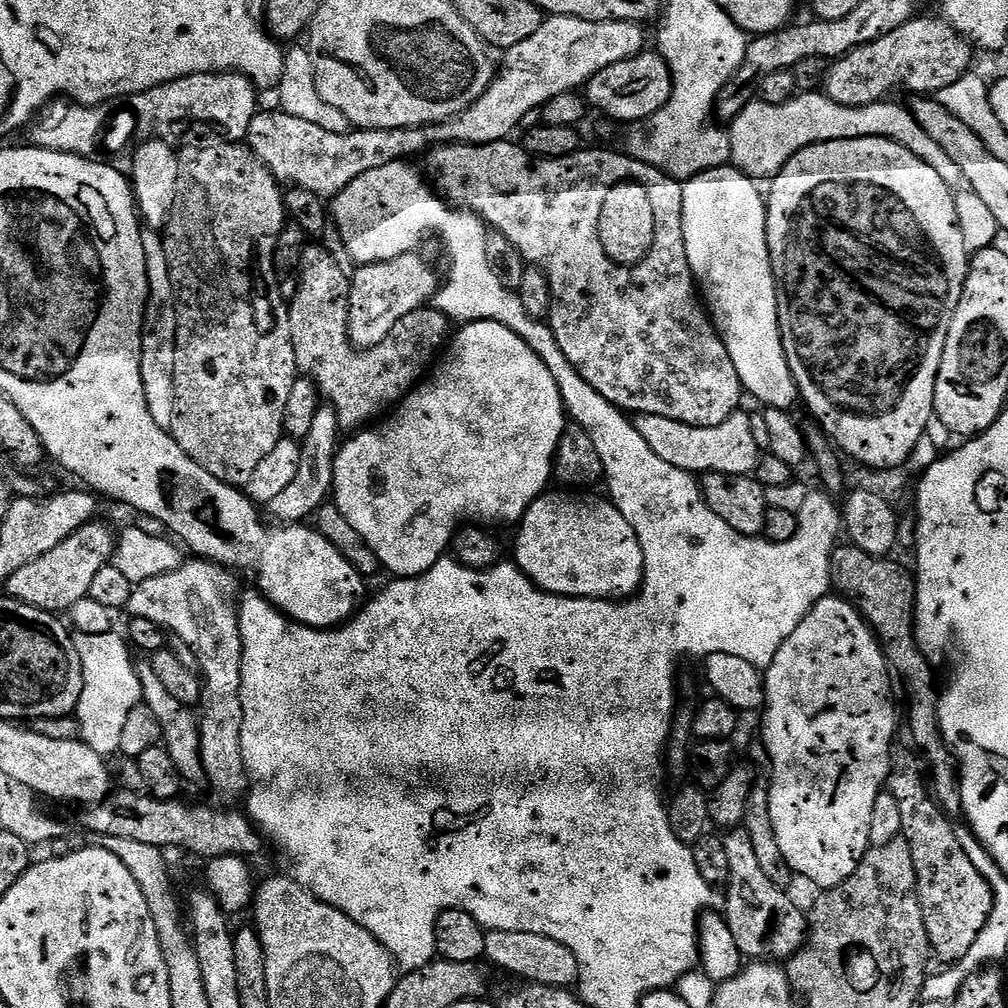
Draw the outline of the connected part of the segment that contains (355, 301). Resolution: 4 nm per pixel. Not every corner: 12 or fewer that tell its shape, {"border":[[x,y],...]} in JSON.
{"border":[[416,252],[350,276],[348,336],[382,343],[442,283]]}

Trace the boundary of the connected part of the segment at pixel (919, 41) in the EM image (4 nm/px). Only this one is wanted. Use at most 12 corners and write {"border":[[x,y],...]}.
{"border":[[942,18],[908,20],[828,69],[842,106],[939,94],[973,45]]}

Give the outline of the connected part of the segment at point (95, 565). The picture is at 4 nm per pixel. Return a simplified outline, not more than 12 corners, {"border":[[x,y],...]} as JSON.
{"border":[[84,524],[3,591],[43,612],[89,599],[117,533]]}

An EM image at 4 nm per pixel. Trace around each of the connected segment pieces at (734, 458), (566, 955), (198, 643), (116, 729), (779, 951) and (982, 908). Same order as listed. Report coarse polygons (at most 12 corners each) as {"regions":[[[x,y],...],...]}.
{"regions":[[[750,415],[709,428],[636,416],[638,434],[683,472],[751,476]],[[488,930],[483,959],[521,981],[567,989],[579,968],[566,944]],[[185,559],[139,581],[129,617],[194,650],[207,783],[243,797],[237,573]],[[84,660],[74,719],[98,755],[120,752],[139,687],[120,688],[116,660]],[[742,826],[723,833],[722,915],[740,955],[784,962],[808,917],[774,886]],[[923,759],[896,774],[902,835],[935,959],[966,958],[992,890],[936,803]]]}

